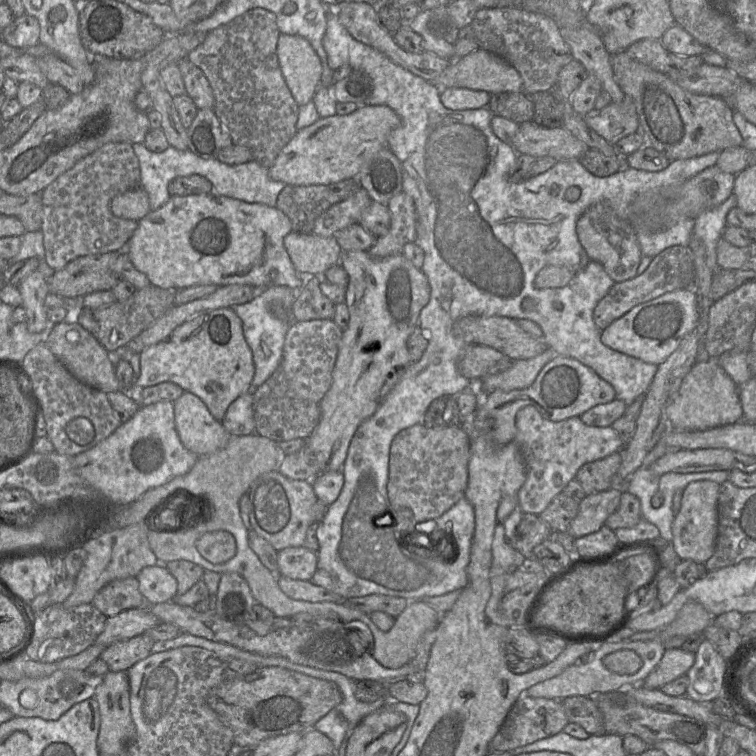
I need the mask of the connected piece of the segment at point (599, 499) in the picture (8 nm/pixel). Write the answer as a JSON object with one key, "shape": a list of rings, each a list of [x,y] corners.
{"shape":[[[622,487],[587,494],[579,503],[579,510],[571,522],[568,533],[579,538],[598,531],[610,514],[619,506]]]}

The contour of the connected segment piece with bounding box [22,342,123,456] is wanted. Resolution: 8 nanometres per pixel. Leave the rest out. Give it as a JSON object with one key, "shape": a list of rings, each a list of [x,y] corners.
{"shape":[[[45,342],[32,348],[22,364],[32,379],[34,391],[42,406],[47,437],[57,453],[76,456],[90,450],[123,424],[113,410],[107,394],[75,378]]]}

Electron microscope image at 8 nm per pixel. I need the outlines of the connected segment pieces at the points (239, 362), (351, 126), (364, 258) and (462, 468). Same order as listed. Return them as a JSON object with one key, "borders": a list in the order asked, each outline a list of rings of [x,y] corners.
{"borders":[[[[231,307],[202,312],[178,326],[165,340],[140,353],[140,376],[135,392],[163,382],[180,386],[199,397],[211,415],[222,422],[230,404],[251,391],[253,355],[243,334],[243,322]]],[[[362,105],[347,115],[335,114],[326,118],[319,118],[310,126],[297,130],[278,154],[274,164],[268,169],[269,177],[288,186],[330,184],[357,178],[368,158],[387,146],[389,133],[400,123],[400,117],[385,105]]],[[[341,251],[341,266],[345,269],[349,276],[349,283],[346,292],[346,304],[350,313],[350,320],[348,327],[343,331],[341,342],[339,345],[338,355],[336,359],[336,364],[332,373],[332,383],[329,390],[326,392],[324,397],[320,400],[321,416],[317,427],[314,429],[312,434],[307,438],[307,444],[312,452],[314,453],[316,460],[318,461],[318,471],[320,473],[325,473],[328,471],[341,470],[341,467],[345,461],[347,451],[351,442],[351,439],[356,432],[359,425],[365,421],[367,418],[372,416],[386,395],[392,390],[397,381],[399,380],[401,374],[404,370],[412,363],[410,358],[407,340],[416,326],[418,326],[419,316],[421,310],[426,306],[430,300],[430,285],[426,275],[421,269],[416,268],[409,260],[407,260],[402,253],[390,255],[382,258],[376,258],[371,256],[368,251]]],[[[416,424],[395,435],[390,447],[387,495],[394,509],[409,509],[415,517],[415,530],[420,534],[428,531],[417,525],[440,517],[457,501],[464,497],[468,484],[468,463],[470,459],[470,437],[462,426],[427,428]]]]}

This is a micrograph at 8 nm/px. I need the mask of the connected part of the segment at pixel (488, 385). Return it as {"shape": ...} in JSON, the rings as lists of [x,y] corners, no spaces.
{"shape":[[[548,348],[531,359],[515,360],[507,370],[481,378],[481,387],[488,394],[496,390],[512,391],[527,388],[534,383],[543,367],[556,356],[556,352]]]}

